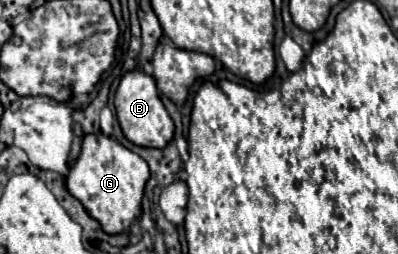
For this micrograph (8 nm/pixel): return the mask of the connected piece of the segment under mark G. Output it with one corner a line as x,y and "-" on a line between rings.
100,133
84,137
82,153
66,177
66,187
108,235
118,235
128,231
134,219
142,217
142,195
148,179
148,165
140,155

